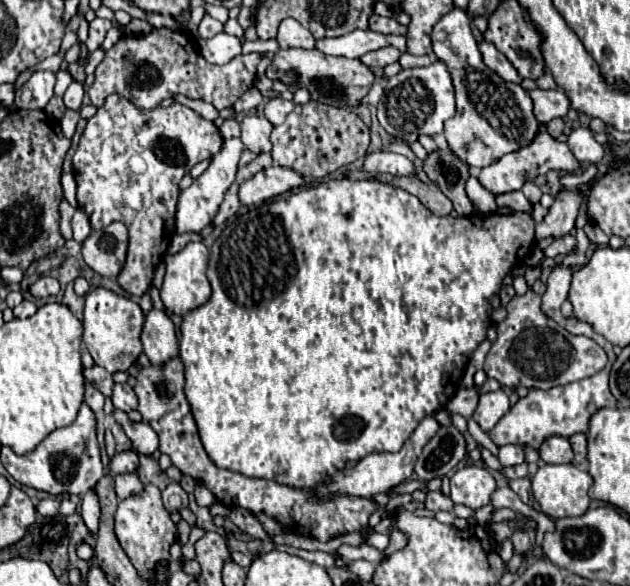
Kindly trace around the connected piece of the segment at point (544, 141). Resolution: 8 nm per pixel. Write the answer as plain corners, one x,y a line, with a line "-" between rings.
539,124
539,136
535,136
535,140
531,140
531,144
527,144
527,148
519,148
519,152
511,152
507,156
503,156
501,160
497,160
495,164
483,168
479,174
479,182
491,194
505,194
505,192
521,190
527,180
531,180
539,174
547,174
549,170
573,172
577,168
579,168
579,162
573,158
569,146
565,142
555,140
547,132
547,124

